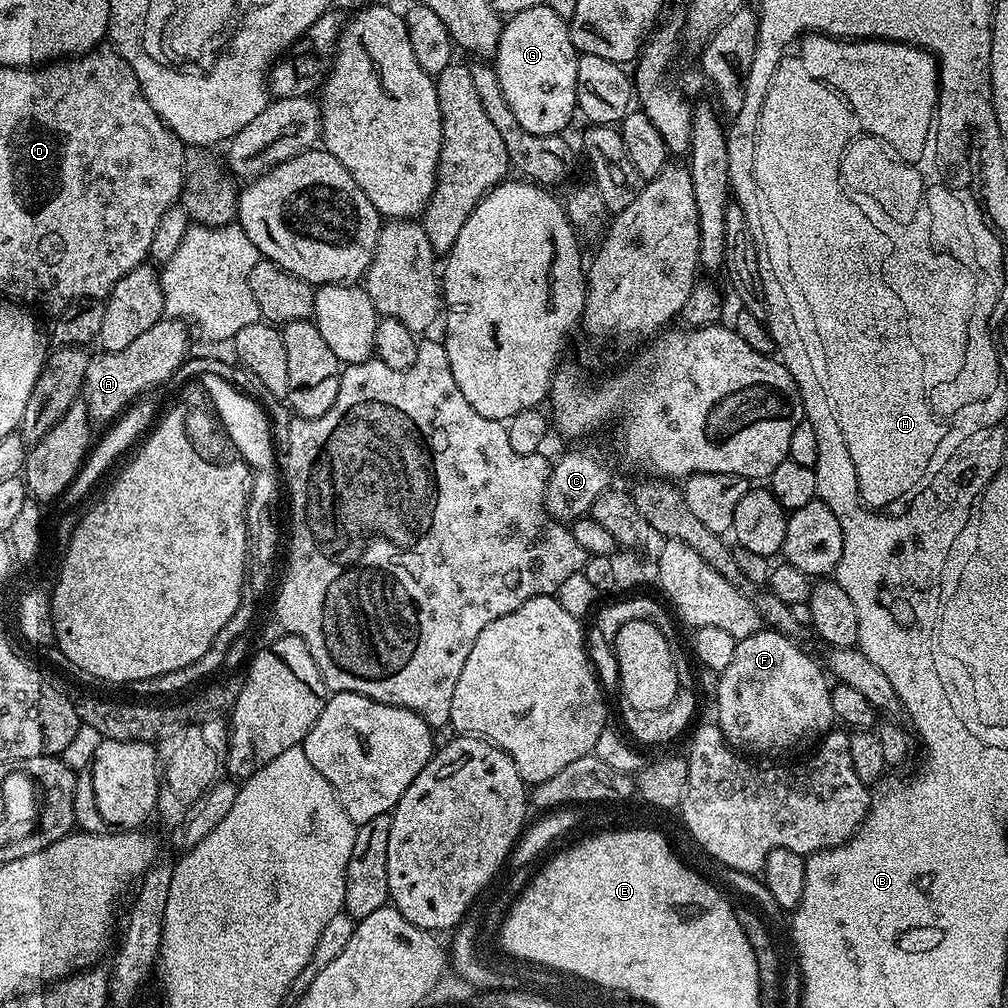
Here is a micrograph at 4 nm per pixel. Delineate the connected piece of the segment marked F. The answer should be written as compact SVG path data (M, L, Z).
M761 630L750 638L736 641L734 658L730 666L719 673L719 684L714 695L715 723L720 725L724 739L733 749L756 758L776 756L779 752L792 752L795 748L802 747L807 740L819 741L833 731L836 715L834 706L830 706L832 690L829 677L825 669L819 663L816 665L803 650L805 649L799 643L771 630Z

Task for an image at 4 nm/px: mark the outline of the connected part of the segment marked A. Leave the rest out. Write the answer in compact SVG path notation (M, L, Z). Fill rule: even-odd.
M162 318L150 326L150 330L138 334L130 346L113 352L100 350L97 356L96 353L89 355L82 389L89 420L101 426L111 425L133 401L156 390L152 388L159 384L168 384L189 355L188 329L189 325L183 319Z

